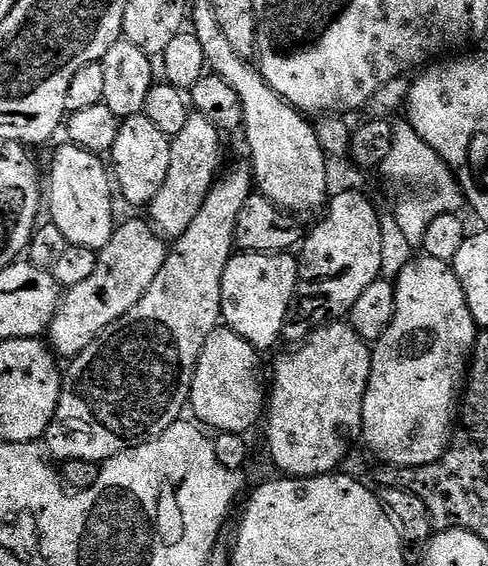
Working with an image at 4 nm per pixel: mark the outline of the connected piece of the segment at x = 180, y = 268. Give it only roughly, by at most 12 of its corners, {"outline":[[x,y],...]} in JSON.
{"outline":[[248,166],[72,358],[43,438],[104,463],[182,420],[221,321]]}

